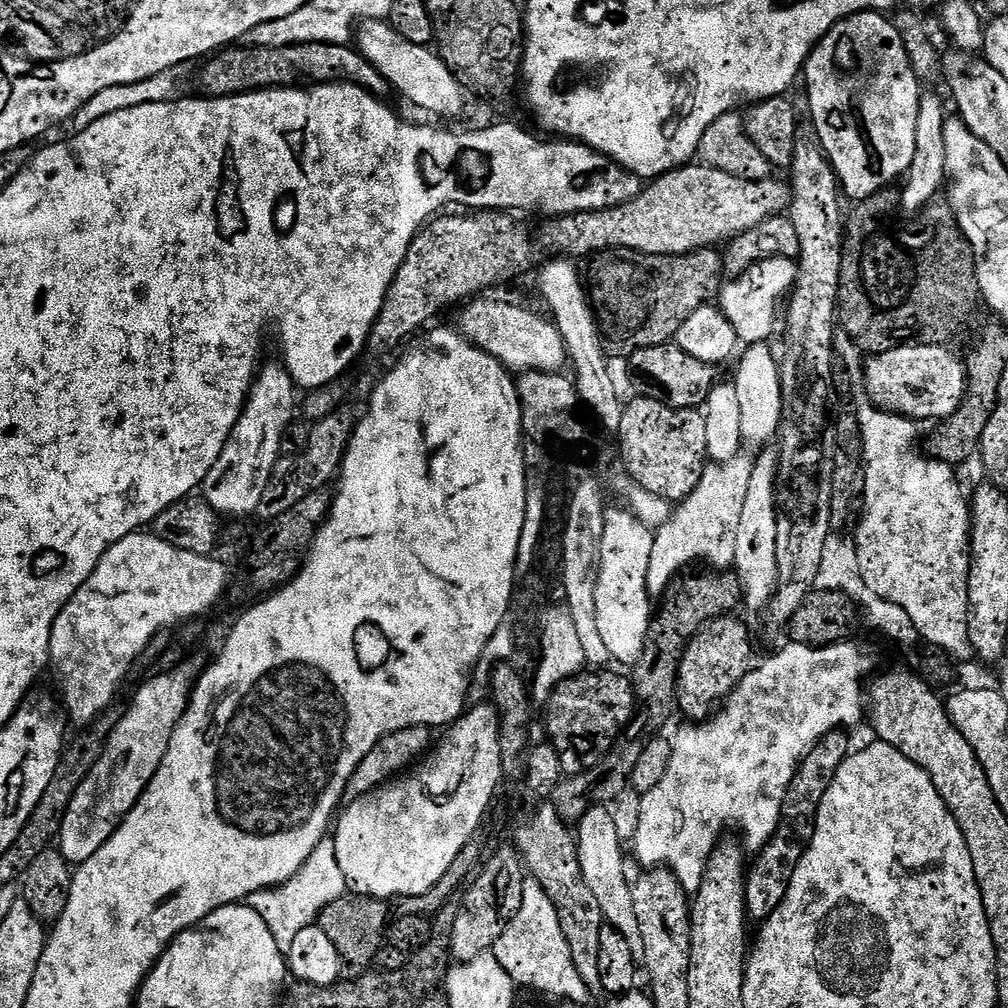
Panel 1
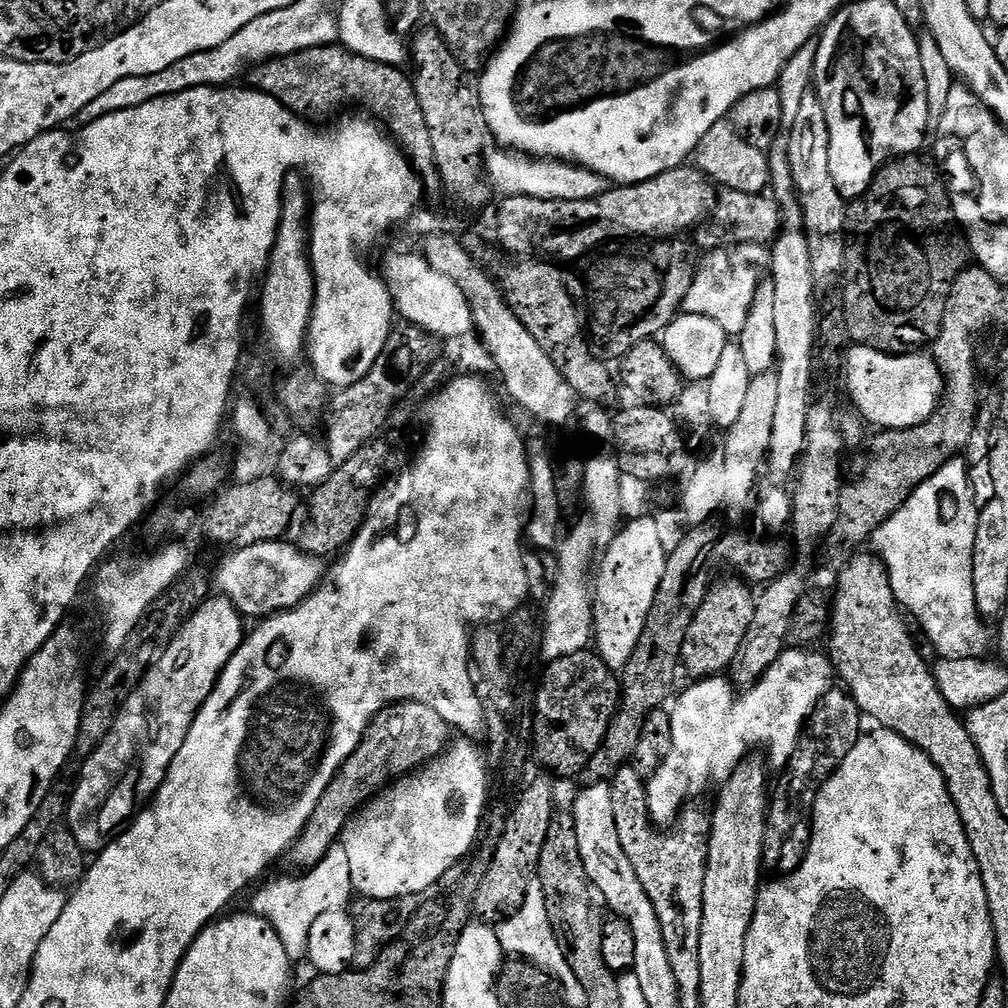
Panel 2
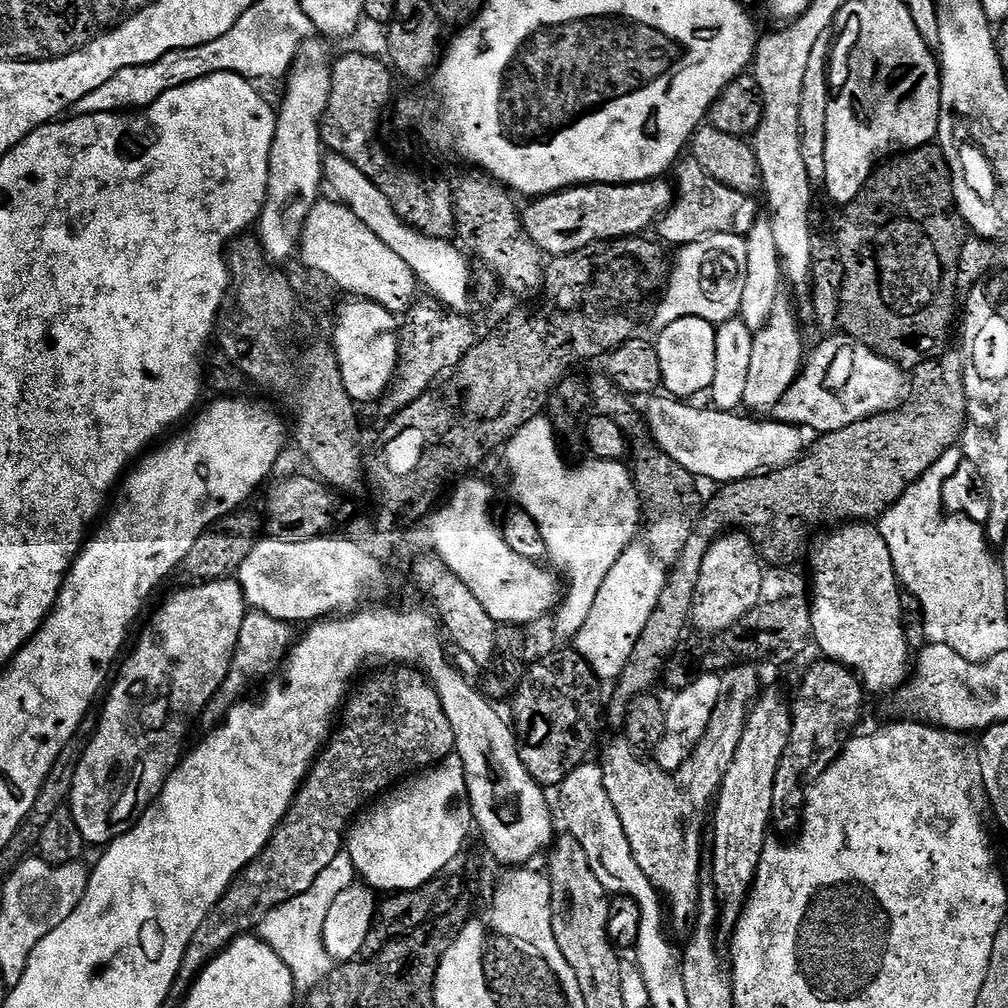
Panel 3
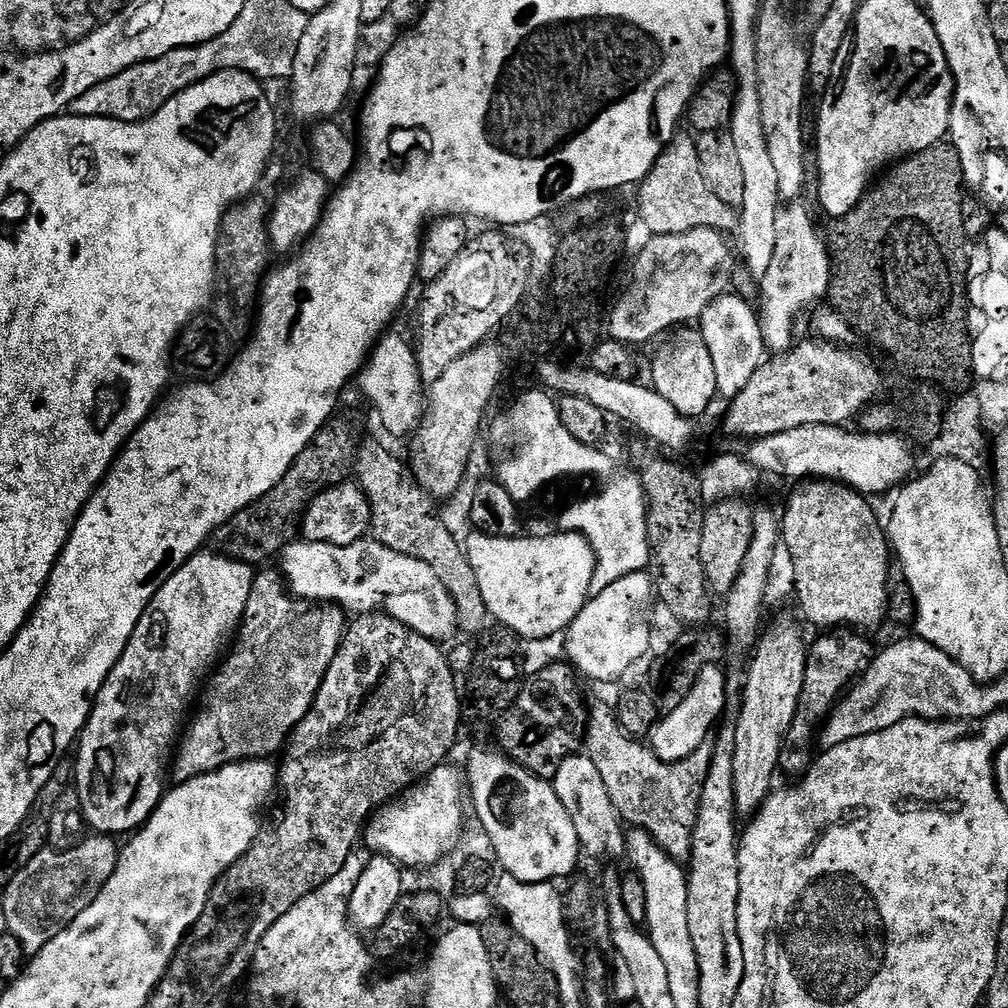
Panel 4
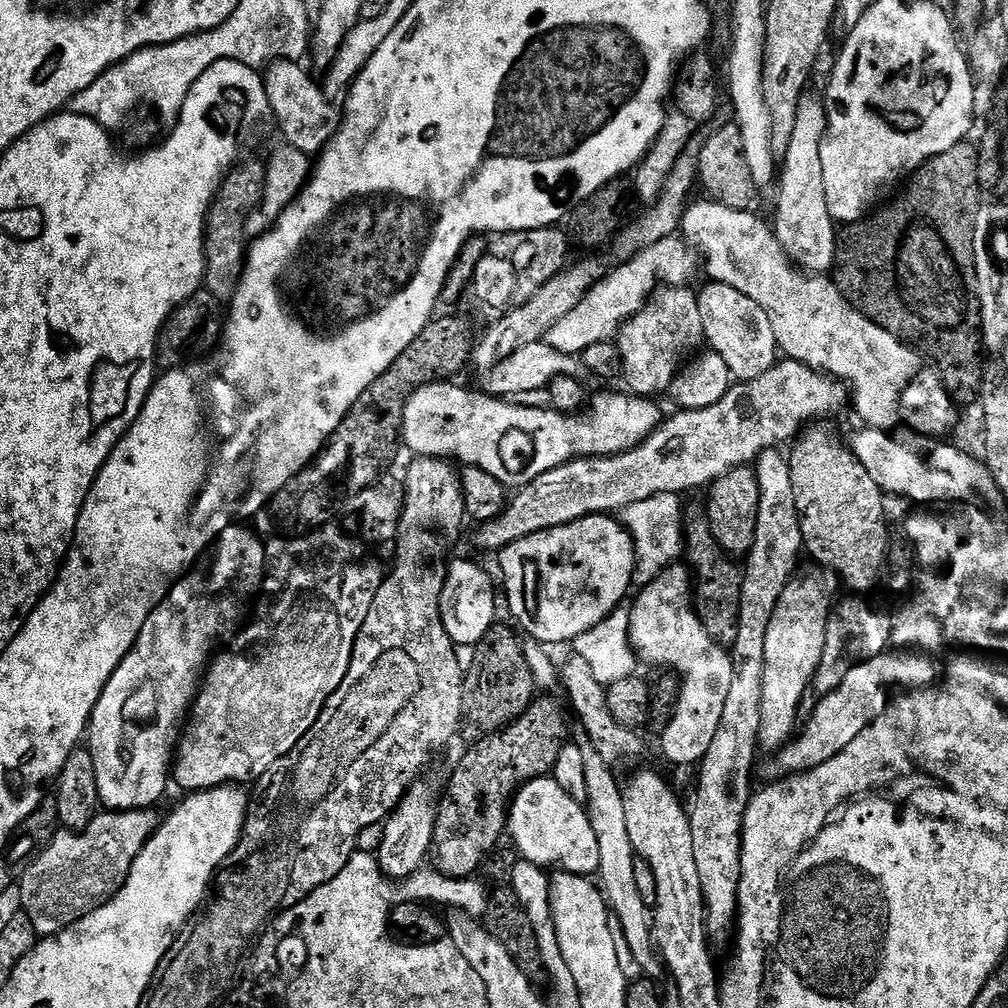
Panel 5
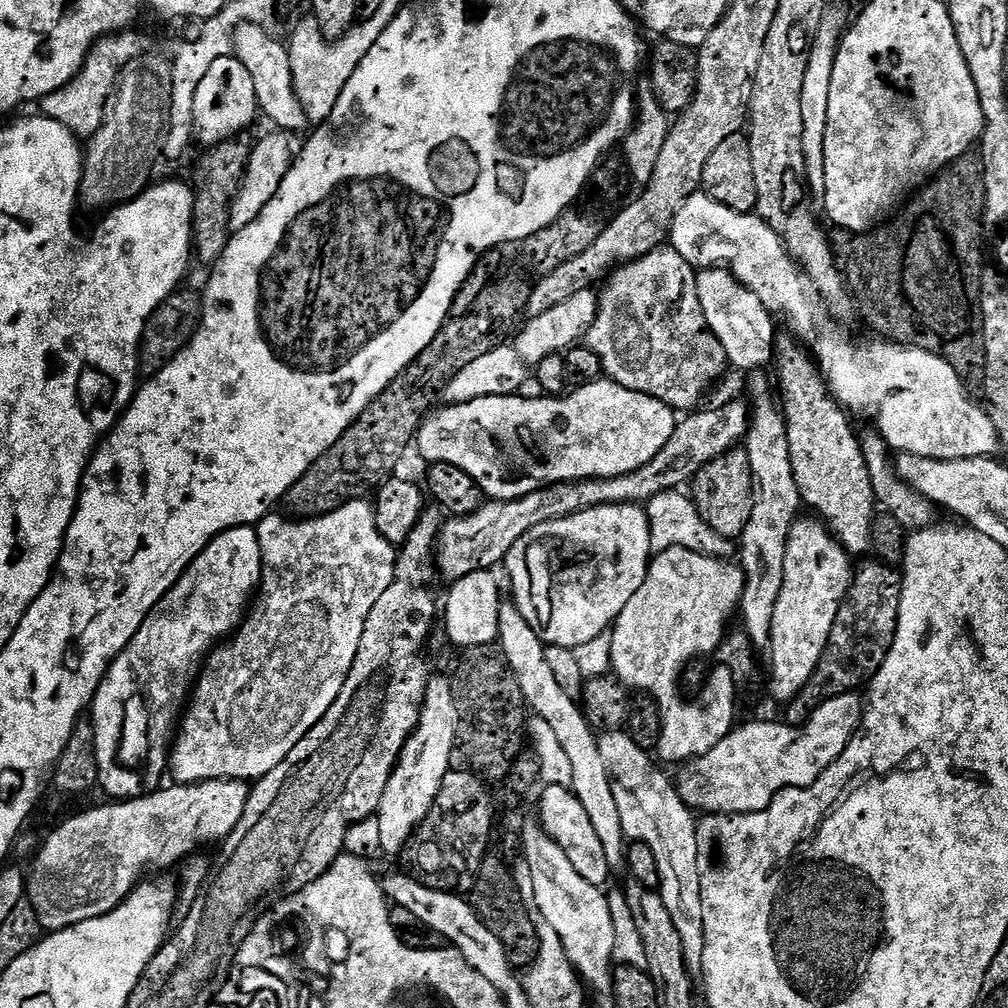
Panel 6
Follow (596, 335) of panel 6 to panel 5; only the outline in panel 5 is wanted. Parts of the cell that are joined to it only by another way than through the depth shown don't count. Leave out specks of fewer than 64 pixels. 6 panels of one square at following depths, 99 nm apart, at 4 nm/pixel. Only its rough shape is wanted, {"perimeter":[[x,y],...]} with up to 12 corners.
{"perimeter":[[688,286],[661,287],[616,333],[622,380],[667,393],[705,343]]}

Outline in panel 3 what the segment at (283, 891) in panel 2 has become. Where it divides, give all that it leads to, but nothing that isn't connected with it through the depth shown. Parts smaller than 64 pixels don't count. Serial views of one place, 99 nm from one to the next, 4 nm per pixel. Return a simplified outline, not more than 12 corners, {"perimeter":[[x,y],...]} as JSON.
{"perimeter":[[347,851],[298,898],[270,910],[260,939],[301,989],[332,973],[322,935],[356,879]]}

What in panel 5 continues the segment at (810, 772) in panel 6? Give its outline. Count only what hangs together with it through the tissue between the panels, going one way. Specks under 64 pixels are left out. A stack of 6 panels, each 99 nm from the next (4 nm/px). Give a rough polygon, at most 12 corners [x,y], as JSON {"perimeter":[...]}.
{"perimeter":[[900,650],[854,666],[821,696],[781,773],[842,754],[887,710],[892,688],[937,683],[931,655]]}

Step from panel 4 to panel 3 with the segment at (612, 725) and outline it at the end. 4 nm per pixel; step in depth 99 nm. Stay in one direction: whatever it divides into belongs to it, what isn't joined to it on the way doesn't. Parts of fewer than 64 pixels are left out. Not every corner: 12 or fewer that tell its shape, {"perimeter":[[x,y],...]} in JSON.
{"perimeter":[[760,672],[719,673],[692,757],[665,772],[623,738],[599,761],[634,862],[691,936],[700,843]]}

